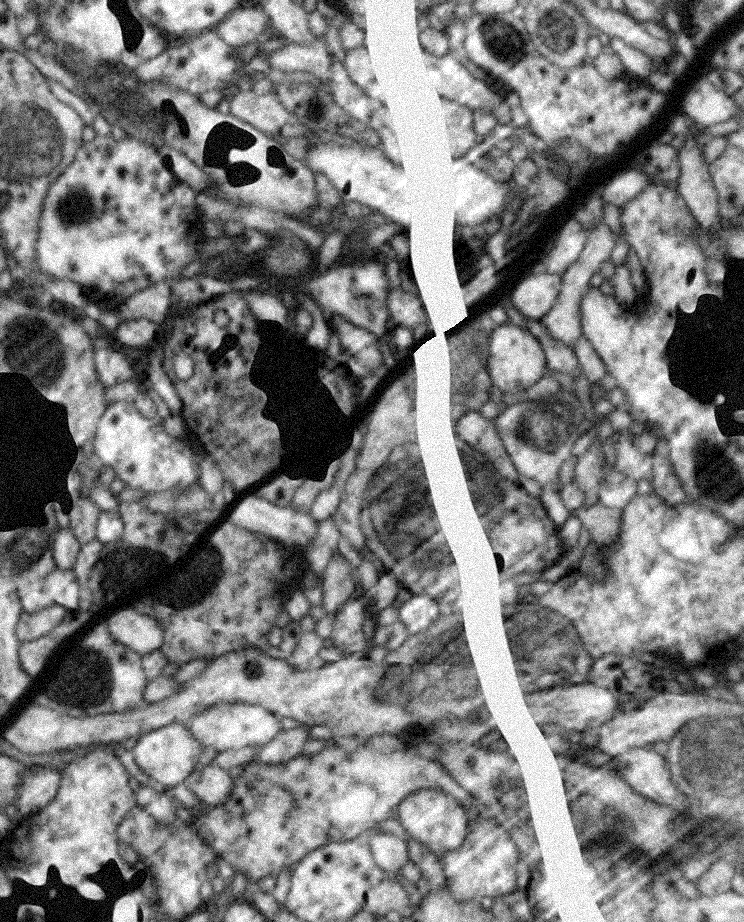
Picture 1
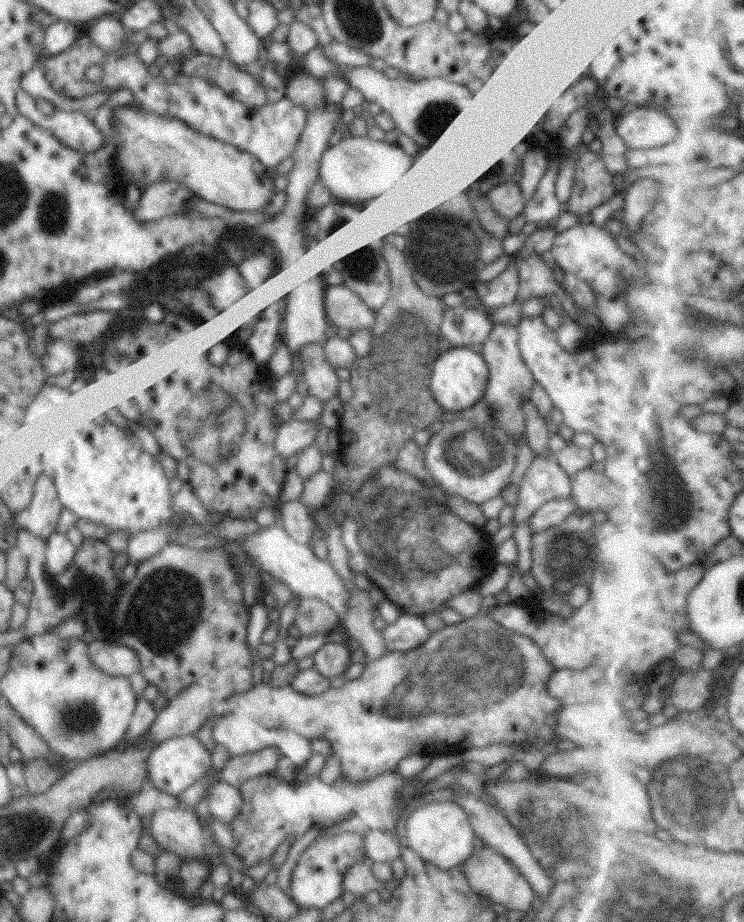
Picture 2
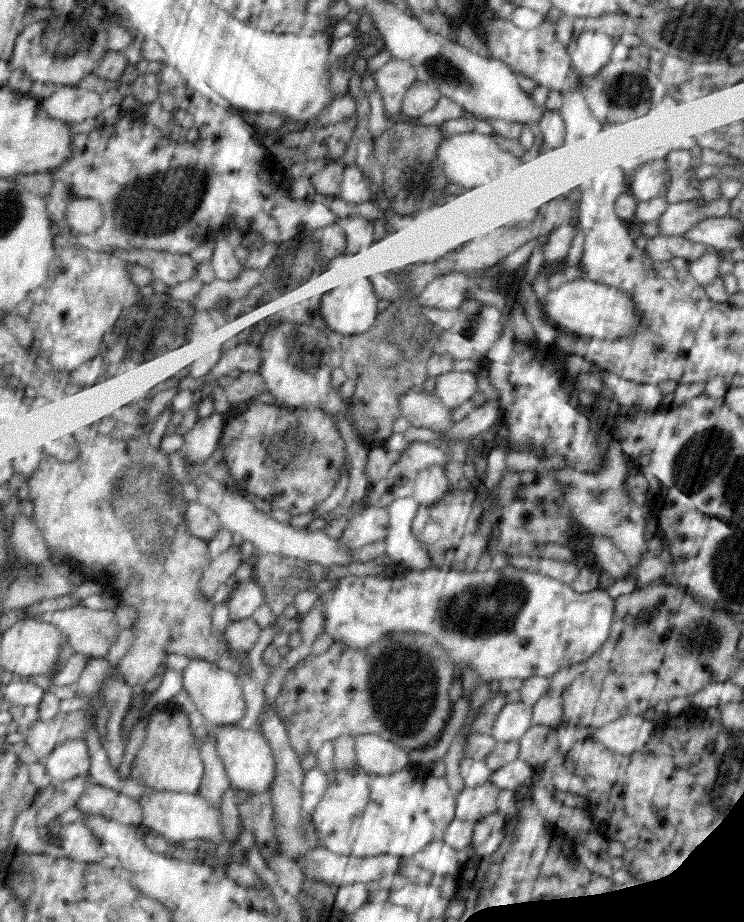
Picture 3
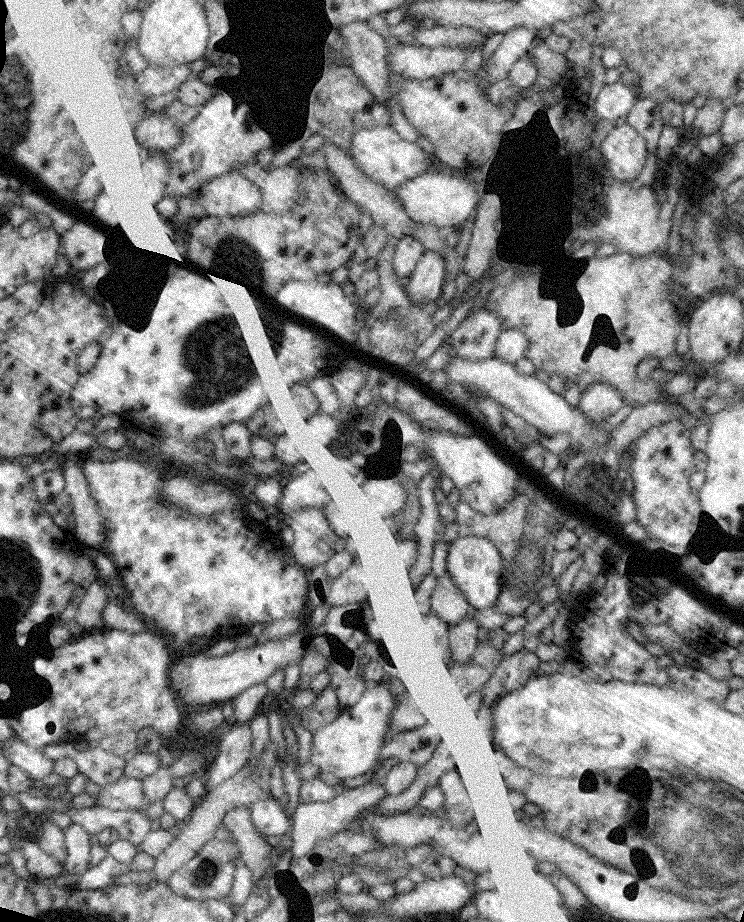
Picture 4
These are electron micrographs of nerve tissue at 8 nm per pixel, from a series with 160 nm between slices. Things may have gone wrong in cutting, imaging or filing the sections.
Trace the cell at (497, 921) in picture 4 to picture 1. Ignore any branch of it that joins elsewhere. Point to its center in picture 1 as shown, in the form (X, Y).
(698, 100)

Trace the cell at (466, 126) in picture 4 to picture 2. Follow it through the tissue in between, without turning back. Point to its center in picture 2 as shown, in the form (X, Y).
(223, 802)

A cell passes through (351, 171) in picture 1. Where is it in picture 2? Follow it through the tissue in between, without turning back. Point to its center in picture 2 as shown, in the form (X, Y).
(355, 170)

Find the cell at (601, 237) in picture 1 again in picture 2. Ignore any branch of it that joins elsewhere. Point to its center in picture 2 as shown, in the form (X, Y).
(508, 378)

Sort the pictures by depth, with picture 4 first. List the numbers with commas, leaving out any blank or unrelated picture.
4, 3, 2, 1

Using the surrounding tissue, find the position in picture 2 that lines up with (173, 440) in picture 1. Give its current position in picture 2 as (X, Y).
(120, 452)

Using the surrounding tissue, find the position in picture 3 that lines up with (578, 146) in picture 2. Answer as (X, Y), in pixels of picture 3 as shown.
(415, 8)

